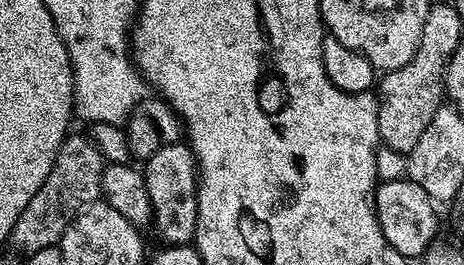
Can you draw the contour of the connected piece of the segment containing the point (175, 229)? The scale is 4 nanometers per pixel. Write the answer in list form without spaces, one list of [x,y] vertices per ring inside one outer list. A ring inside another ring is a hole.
[[[187,143],[162,145],[143,165],[144,185],[152,203],[152,224],[168,246],[188,246],[196,238],[196,185],[198,169],[196,158]]]

